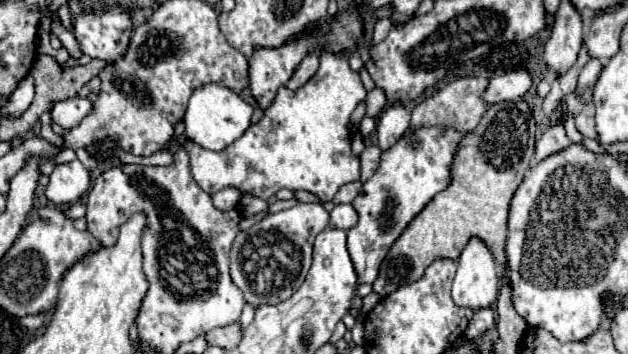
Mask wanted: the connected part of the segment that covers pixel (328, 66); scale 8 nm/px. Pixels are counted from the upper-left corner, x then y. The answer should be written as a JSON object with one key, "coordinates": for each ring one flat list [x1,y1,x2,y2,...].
{"coordinates":[[324,51,320,53,318,73,298,91,280,87,262,121,224,151,208,151,188,137,180,137,178,145,190,157,194,181,208,195,234,187,240,193,270,199,280,189,304,189,314,193,320,203,328,203,342,185,360,179,360,159,352,153,350,115,364,97,366,89,360,75,348,67,346,53,334,55]]}

